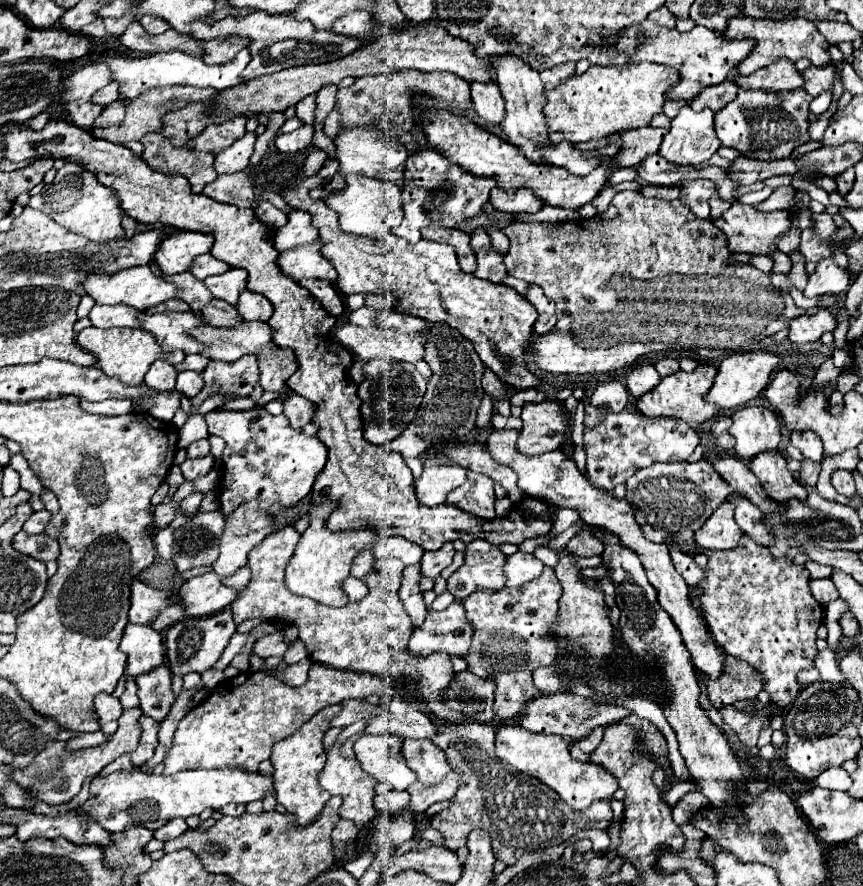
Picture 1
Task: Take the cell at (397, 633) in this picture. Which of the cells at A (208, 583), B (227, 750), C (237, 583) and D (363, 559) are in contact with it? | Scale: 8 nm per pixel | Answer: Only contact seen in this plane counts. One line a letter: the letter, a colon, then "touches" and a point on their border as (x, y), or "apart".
A: touches (234, 599)
B: touches (350, 670)
C: touches (249, 578)
D: touches (369, 570)

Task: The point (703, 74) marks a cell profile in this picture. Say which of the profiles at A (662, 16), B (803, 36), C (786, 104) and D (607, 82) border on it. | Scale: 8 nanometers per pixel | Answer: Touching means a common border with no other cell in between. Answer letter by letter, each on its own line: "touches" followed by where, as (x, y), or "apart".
A: touches (660, 25)
B: touches (740, 39)
C: apart
D: touches (663, 65)

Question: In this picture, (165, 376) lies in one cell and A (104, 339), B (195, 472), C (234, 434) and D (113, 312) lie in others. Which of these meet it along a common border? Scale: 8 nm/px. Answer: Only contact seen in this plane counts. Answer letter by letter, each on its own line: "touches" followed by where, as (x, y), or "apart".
A: touches (153, 362)
B: apart
C: apart
D: apart

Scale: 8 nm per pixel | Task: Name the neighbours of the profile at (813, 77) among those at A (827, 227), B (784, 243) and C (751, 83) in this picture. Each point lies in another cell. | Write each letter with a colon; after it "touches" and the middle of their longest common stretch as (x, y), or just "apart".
A: apart
B: apart
C: touches (803, 80)

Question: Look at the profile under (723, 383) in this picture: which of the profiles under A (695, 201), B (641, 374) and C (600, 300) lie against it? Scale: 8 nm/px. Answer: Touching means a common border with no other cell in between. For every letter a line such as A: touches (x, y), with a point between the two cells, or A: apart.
A: apart
B: apart
C: touches (736, 353)

